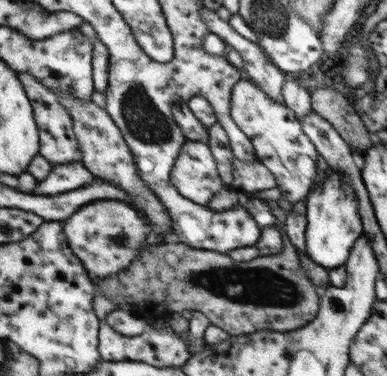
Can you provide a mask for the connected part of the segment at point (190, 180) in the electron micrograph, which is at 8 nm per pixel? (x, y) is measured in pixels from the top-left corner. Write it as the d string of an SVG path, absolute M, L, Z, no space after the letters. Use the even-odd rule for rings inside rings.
M185 142L173 168L171 184L184 198L202 206L212 200L216 191L225 187L206 142Z

